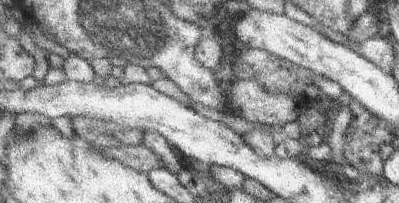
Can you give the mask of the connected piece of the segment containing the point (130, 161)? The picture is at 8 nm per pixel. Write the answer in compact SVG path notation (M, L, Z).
M146 145L140 146L119 146L119 148L102 148L101 152L109 158L115 158L123 162L125 166L135 168L141 173L151 172L155 168L165 169L163 160L150 150Z

